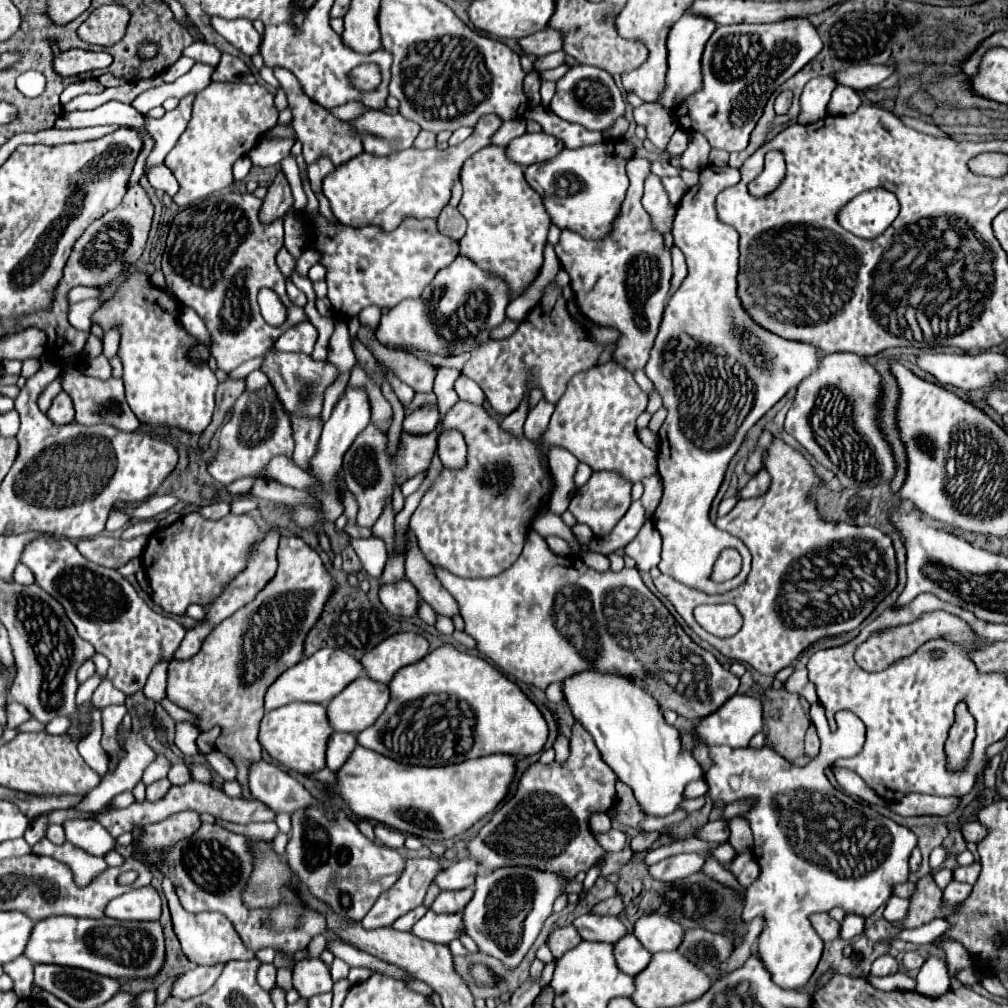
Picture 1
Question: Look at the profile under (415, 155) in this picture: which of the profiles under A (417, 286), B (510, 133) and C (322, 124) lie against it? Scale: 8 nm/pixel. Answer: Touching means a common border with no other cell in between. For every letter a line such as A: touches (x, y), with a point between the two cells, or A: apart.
A: touches (382, 229)
B: touches (494, 132)
C: touches (351, 158)

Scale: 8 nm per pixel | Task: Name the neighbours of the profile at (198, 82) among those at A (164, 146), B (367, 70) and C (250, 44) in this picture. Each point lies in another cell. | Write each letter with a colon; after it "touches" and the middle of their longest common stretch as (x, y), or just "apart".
A: touches (187, 94)
B: apart
C: apart

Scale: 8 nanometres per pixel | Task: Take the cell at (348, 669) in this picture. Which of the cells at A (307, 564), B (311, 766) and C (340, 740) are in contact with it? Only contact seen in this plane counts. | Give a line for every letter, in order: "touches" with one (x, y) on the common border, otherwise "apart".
A: touches (275, 680)
B: touches (295, 702)
C: apart

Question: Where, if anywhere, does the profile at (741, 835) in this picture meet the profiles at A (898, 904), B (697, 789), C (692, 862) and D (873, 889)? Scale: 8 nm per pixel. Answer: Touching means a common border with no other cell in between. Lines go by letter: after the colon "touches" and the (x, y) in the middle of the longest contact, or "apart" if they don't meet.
A: apart
B: apart
C: apart
D: touches (750, 830)

